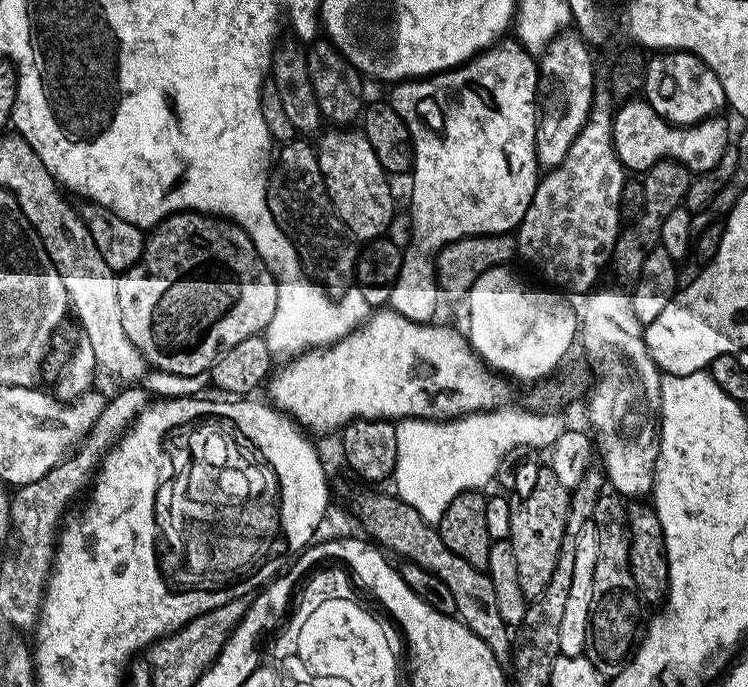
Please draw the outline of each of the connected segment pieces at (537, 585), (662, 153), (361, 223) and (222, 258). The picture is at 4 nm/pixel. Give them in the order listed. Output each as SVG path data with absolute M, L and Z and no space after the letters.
M544 466L538 474L538 482L534 482L534 490L523 496L519 503L512 510L508 539L512 541L522 594L531 602L538 598L538 594L542 594L542 590L546 590L554 575L554 566L558 563L558 554L562 550L562 538L566 534L570 489L558 482L552 468Z
M633 98L623 101L615 109L612 118L612 141L620 163L629 173L644 174L660 160L677 160L679 164L685 164L689 172L699 174L714 170L714 166L718 166L722 154L730 146L728 124L720 119L719 115L714 115L697 124L677 126L663 120L647 100Z
M332 126L327 130L328 133L325 131L319 137L320 144L317 143L315 149L330 202L353 241L379 240L396 216L396 200L388 185L389 173L384 171L382 162L378 162L363 131L352 126Z
M173 212L165 220L160 221L155 228L147 233L144 242L144 252L140 255L140 260L116 277L118 282L118 311L122 314L122 330L126 330L126 338L134 344L142 354L145 365L157 368L160 372L169 372L172 376L200 376L211 369L212 364L230 346L238 346L238 342L251 336L259 336L264 328L274 318L274 310L278 306L278 286L272 277L272 271L262 262L254 242L231 220L222 220L218 216L213 216L207 212Z

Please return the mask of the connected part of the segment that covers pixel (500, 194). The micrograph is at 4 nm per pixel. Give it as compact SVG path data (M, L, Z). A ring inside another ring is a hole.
M504 38L498 46L493 46L478 56L472 57L465 64L451 68L448 72L437 72L434 76L425 76L415 80L401 80L390 92L392 109L400 115L402 122L410 130L412 139L412 241L408 248L403 249L404 261L398 274L398 282L394 282L394 290L390 301L391 311L402 314L402 318L410 318L410 322L427 324L433 319L436 307L440 304L441 289L438 287L438 277L434 257L440 249L456 240L471 236L506 236L515 233L519 228L530 202L534 198L534 190L538 183L538 165L536 163L536 117L538 115L538 89L540 86L540 69L538 60L533 53L526 51L515 39Z

